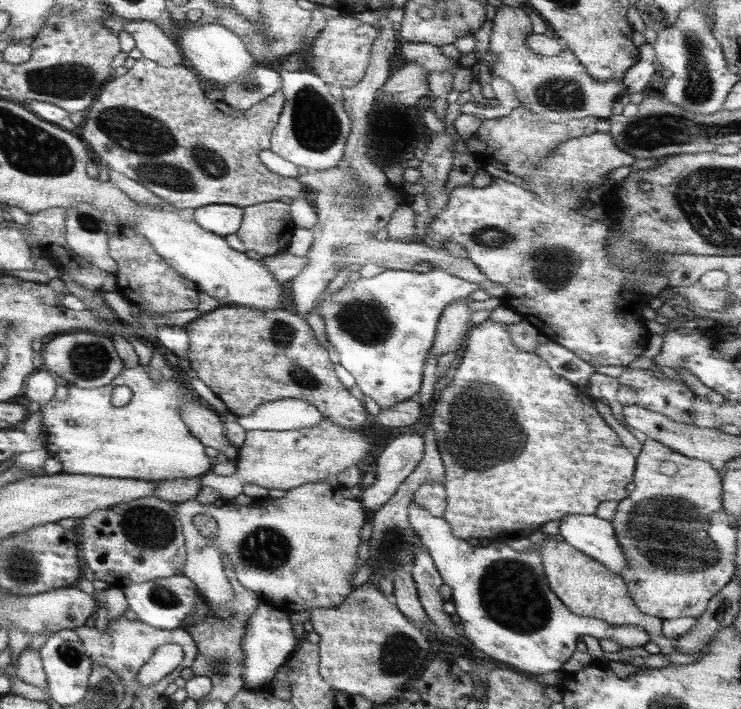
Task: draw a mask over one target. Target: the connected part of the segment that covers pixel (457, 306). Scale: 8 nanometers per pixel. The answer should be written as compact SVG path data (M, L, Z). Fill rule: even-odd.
M470 298L452 302L440 315L436 327L436 334L430 355L440 357L449 353L456 353L465 342L468 331L472 328L470 324L470 313L468 302Z

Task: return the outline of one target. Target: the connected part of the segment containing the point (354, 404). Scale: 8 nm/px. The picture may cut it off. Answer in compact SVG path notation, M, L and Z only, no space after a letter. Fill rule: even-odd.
M219 306L187 324L189 336L188 360L198 377L237 417L248 416L260 404L283 399L304 400L316 407L324 419L338 427L358 430L368 423L366 408L356 396L347 390L335 374L329 353L314 337L314 331L305 318L282 309L264 311L248 307Z

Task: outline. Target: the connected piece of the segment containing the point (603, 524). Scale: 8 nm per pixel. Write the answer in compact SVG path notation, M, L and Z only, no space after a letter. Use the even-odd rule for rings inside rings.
M587 514L562 517L557 537L603 564L608 570L622 574L627 567L622 547L611 521Z

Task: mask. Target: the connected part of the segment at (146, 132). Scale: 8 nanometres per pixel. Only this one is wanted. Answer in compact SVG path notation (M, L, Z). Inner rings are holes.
M144 57L135 60L132 68L120 77L113 76L101 86L100 92L94 99L94 102L87 108L88 116L84 120L82 132L78 134L82 140L88 142L88 148L92 148L92 152L98 154L98 160L109 170L114 170L120 174L125 174L128 178L135 180L138 184L142 184L156 194L157 197L163 198L169 206L178 209L184 213L191 213L192 210L206 206L207 204L231 204L232 206L239 206L244 208L258 203L267 203L272 201L280 201L281 198L294 198L300 192L300 181L298 178L286 178L268 170L258 157L262 150L270 150L271 136L279 121L281 109L284 108L285 96L284 93L278 89L272 96L261 100L251 106L248 110L238 110L235 107L228 105L222 101L211 101L204 94L203 81L197 74L185 67L184 65L176 65L172 67L164 67L156 64L154 61L148 60Z

